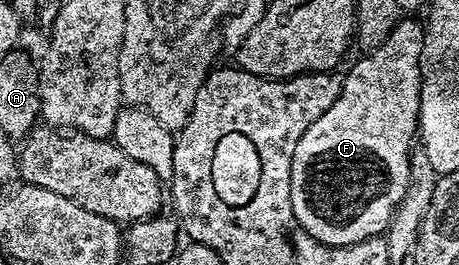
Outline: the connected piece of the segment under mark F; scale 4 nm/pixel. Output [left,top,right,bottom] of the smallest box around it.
[291,18,426,248]

